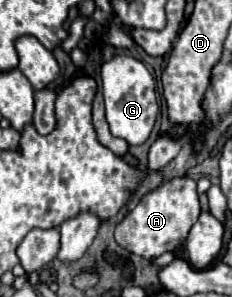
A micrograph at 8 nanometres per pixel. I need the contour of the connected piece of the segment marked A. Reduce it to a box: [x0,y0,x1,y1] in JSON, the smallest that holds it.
[114,176,200,258]

